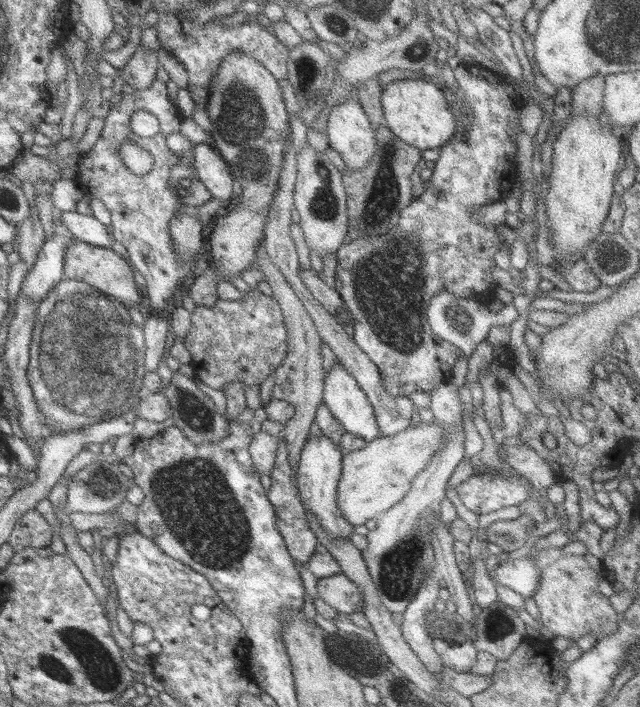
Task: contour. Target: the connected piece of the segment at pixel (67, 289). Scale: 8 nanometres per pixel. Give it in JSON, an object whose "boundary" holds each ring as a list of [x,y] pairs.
{"boundary":[[[59,279],[41,298],[28,346],[26,377],[49,435],[81,430],[135,405],[144,374],[144,338],[127,312],[119,301],[73,279]]]}

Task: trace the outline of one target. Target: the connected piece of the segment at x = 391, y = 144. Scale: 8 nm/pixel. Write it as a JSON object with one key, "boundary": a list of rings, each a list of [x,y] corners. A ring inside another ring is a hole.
{"boundary":[[[383,124],[374,132],[374,150],[365,168],[341,172],[346,194],[347,236],[369,239],[387,234],[397,224],[399,211],[412,200],[409,176],[419,162],[420,150],[400,142]]]}

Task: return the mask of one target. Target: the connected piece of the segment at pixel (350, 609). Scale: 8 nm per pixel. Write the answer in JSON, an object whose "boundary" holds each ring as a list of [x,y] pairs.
{"boundary":[[[340,572],[333,576],[318,578],[314,585],[316,586],[316,596],[337,613],[343,616],[362,613],[360,610],[361,592]]]}

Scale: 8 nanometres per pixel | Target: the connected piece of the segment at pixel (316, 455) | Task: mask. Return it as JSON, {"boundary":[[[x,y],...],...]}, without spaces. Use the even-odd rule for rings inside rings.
{"boundary":[[[309,436],[301,447],[298,469],[296,470],[296,490],[305,506],[320,523],[324,532],[336,540],[348,540],[353,533],[351,526],[340,516],[335,507],[335,486],[341,474],[340,464],[343,452],[328,438]]]}

